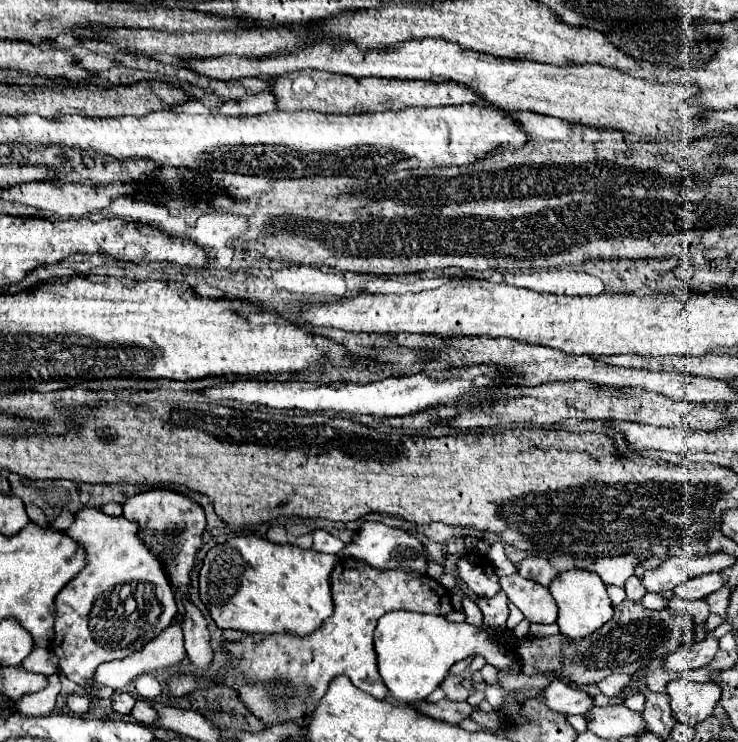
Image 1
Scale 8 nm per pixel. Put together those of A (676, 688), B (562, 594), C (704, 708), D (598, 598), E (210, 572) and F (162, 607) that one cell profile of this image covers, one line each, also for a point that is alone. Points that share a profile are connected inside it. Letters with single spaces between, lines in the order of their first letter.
A C
B D
E
F

